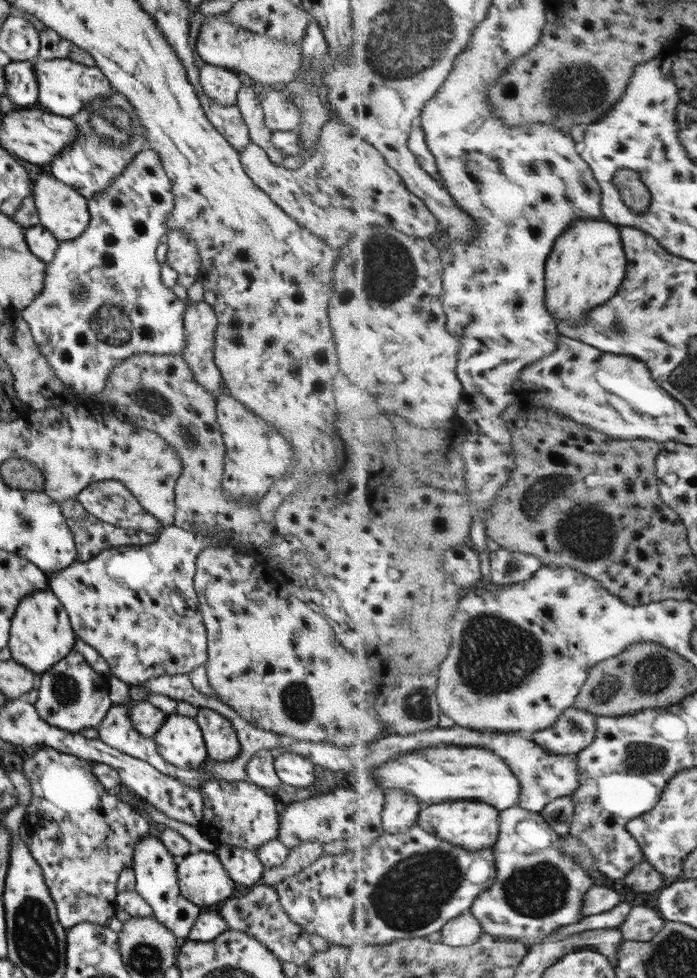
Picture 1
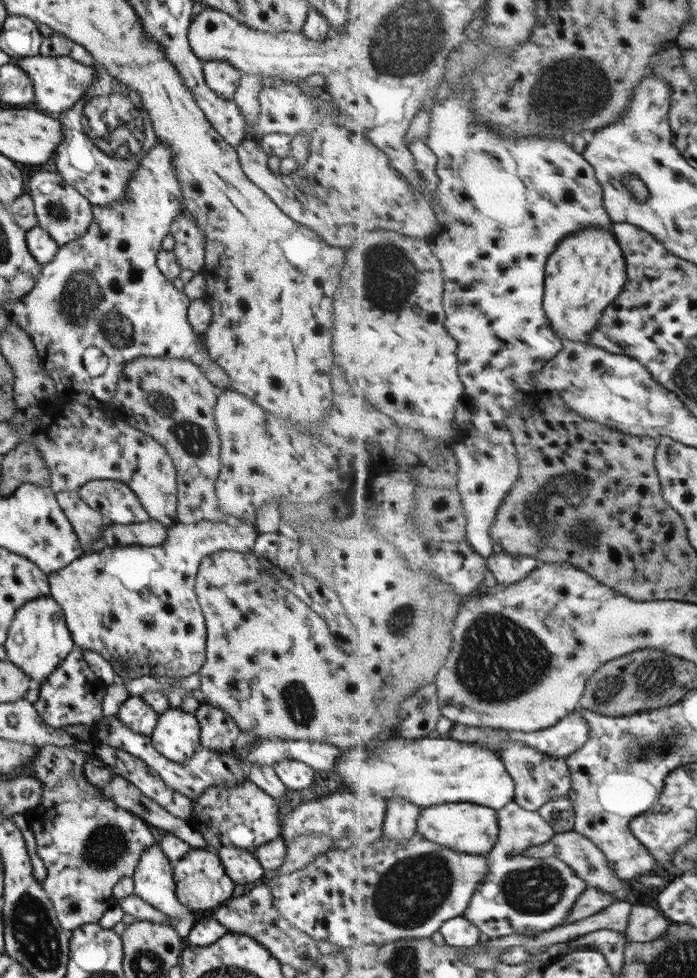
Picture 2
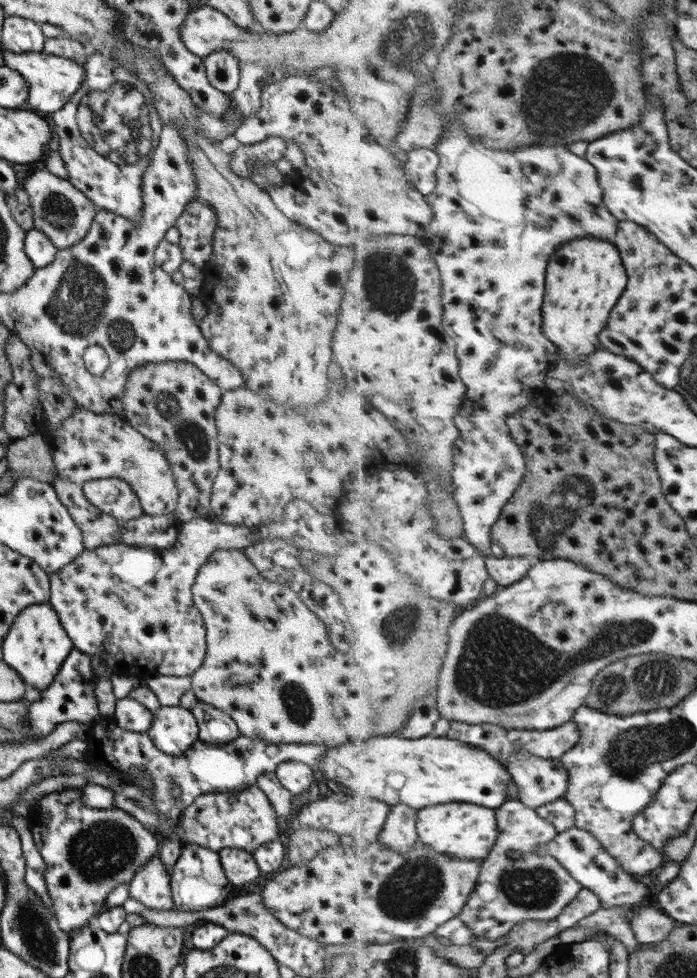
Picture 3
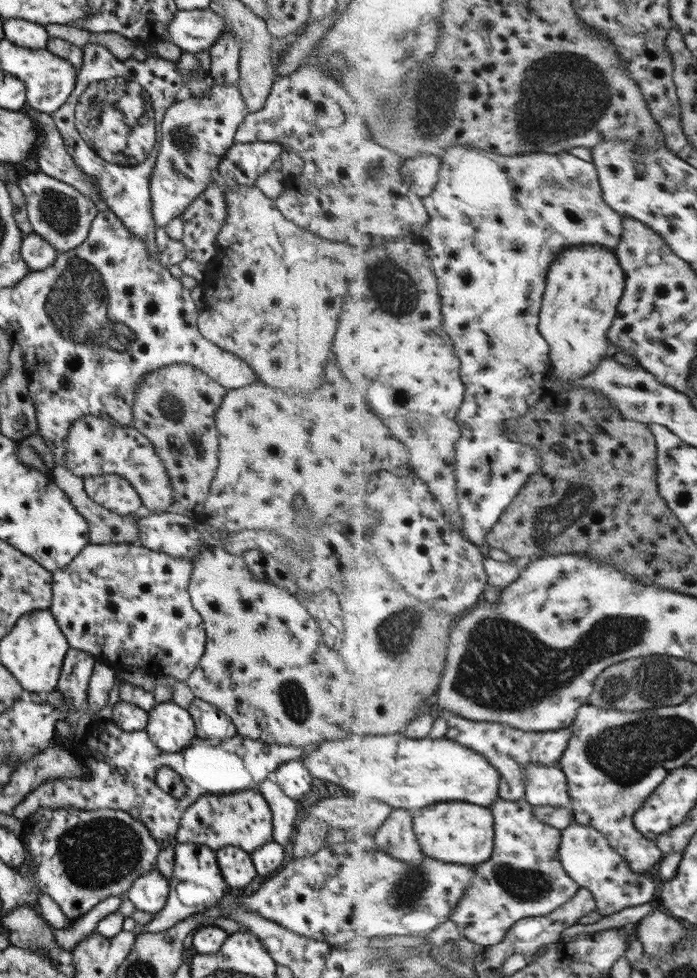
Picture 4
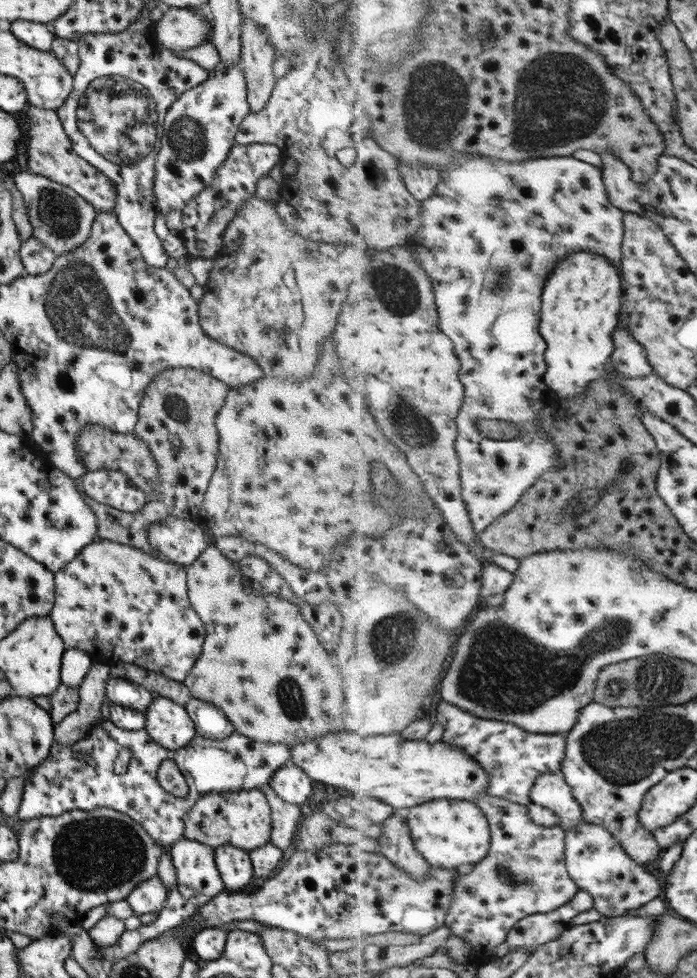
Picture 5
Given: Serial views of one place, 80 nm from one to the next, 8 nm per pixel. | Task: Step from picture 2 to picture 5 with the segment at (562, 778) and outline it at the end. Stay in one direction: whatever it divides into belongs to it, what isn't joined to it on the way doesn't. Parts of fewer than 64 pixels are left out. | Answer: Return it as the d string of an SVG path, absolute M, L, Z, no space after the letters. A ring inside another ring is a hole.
M562 770L539 775L530 797L533 803L554 810L562 818L561 827L566 830L585 821L581 803L575 798Z

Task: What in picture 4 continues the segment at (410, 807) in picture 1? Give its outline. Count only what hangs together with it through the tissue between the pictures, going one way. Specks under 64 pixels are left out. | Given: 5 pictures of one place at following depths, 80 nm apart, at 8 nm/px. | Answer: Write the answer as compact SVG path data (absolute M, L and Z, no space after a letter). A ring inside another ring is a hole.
M406 808L393 809L370 843L393 858L413 863L414 866L426 859L414 831L414 814Z

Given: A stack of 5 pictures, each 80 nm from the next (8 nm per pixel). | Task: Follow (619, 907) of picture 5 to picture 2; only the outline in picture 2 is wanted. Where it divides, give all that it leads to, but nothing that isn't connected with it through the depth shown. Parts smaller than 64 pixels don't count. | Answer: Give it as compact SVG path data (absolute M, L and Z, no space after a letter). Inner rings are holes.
M569 831L563 833L556 833L553 839L541 846L533 846L527 850L527 856L533 858L544 858L549 856L558 856L559 859L564 860L571 868L574 868L578 875L587 881L588 886L598 888L601 892L613 895L616 902L627 900L631 886L627 884L627 880L619 878L615 871L608 864L608 860L604 852L593 840L589 840L583 833Z

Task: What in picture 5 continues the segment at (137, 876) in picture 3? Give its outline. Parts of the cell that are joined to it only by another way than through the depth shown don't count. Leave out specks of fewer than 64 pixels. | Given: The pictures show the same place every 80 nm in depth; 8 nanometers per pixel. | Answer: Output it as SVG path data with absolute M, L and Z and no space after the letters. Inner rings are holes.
M155 874L149 879L138 882L131 892L124 898L132 908L133 915L139 916L149 914L149 912L158 913L166 903L166 886Z

